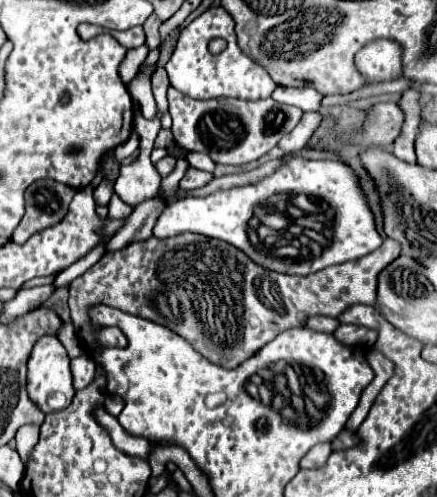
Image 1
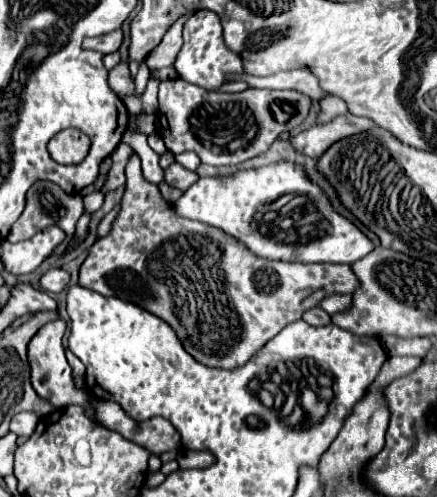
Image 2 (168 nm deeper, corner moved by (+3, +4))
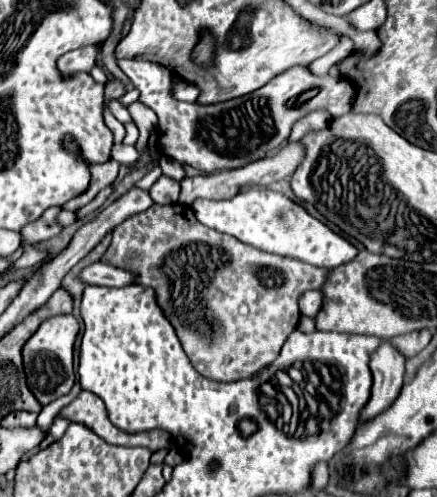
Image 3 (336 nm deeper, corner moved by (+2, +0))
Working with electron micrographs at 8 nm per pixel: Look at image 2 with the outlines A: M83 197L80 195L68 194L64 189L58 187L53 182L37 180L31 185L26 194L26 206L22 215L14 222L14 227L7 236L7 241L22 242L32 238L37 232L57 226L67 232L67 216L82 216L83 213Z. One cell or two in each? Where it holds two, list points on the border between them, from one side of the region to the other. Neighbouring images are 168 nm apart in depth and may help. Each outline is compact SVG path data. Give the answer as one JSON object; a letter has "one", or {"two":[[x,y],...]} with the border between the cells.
{"A":"one"}

